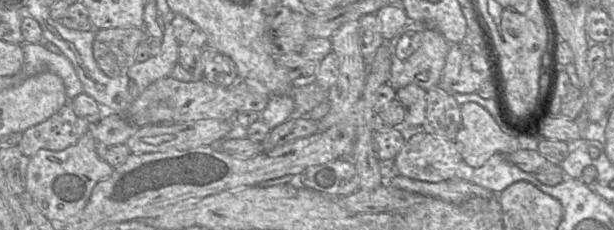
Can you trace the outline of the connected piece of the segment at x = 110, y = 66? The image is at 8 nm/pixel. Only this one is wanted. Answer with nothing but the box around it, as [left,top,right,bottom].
[93,27,148,77]

